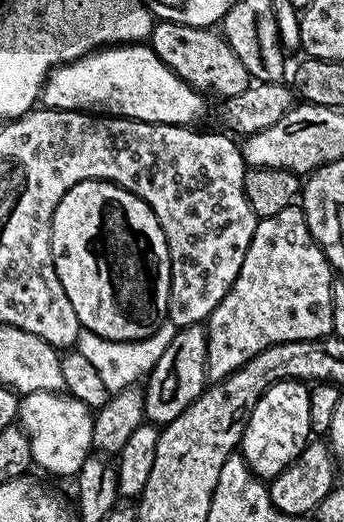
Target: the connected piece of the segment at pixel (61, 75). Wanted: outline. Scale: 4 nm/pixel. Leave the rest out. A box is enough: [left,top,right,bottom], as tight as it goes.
[41,43,204,125]

